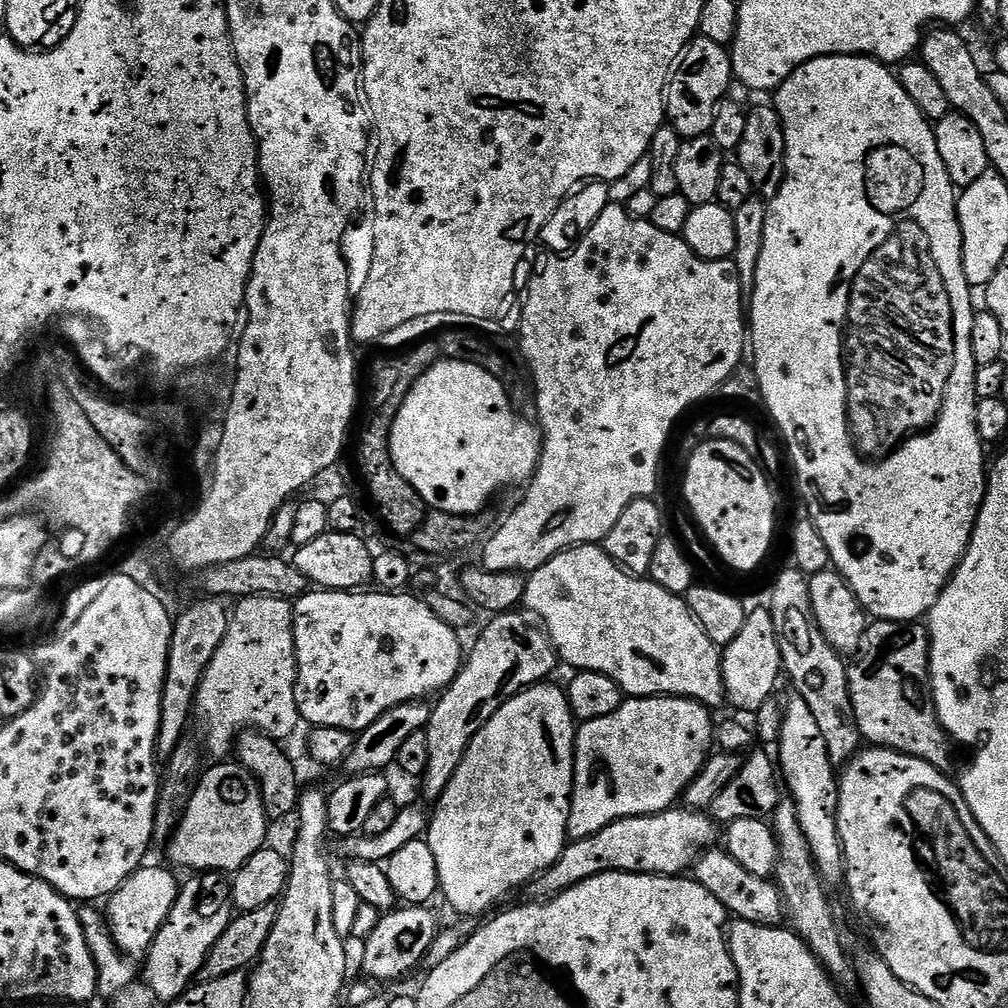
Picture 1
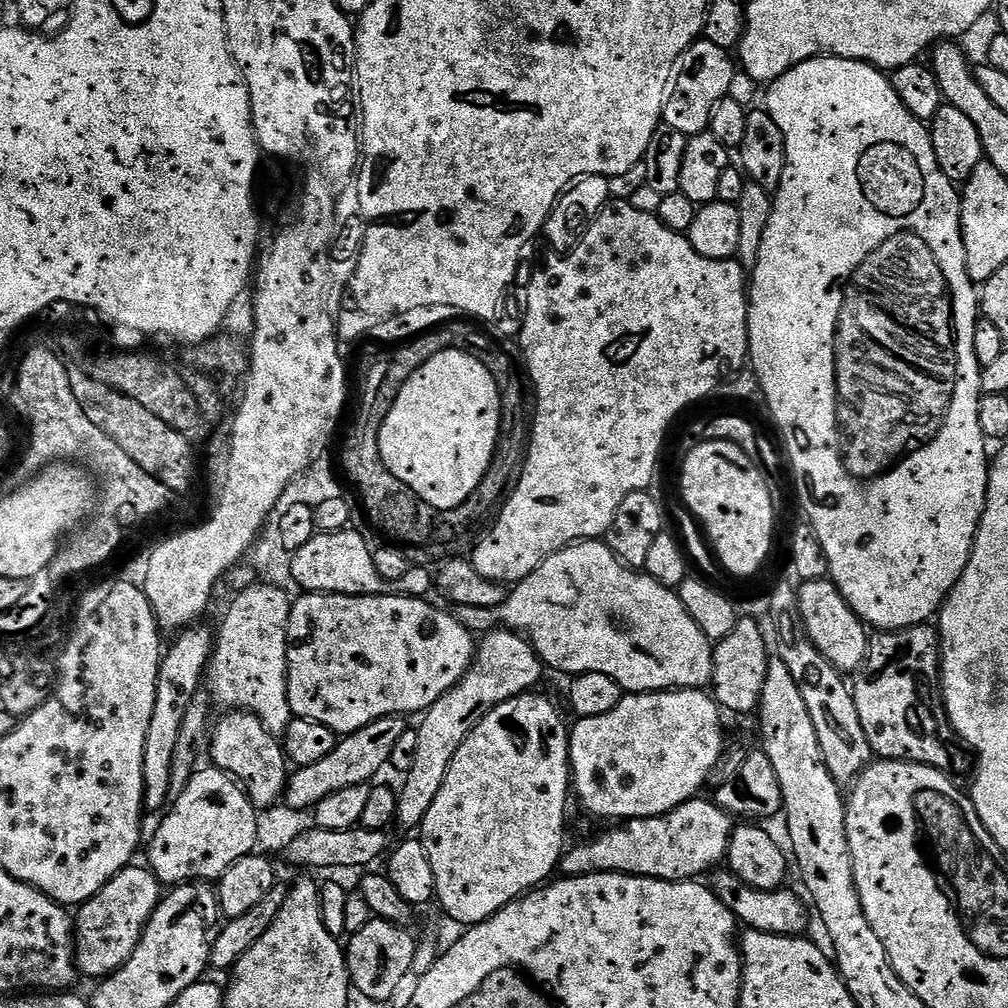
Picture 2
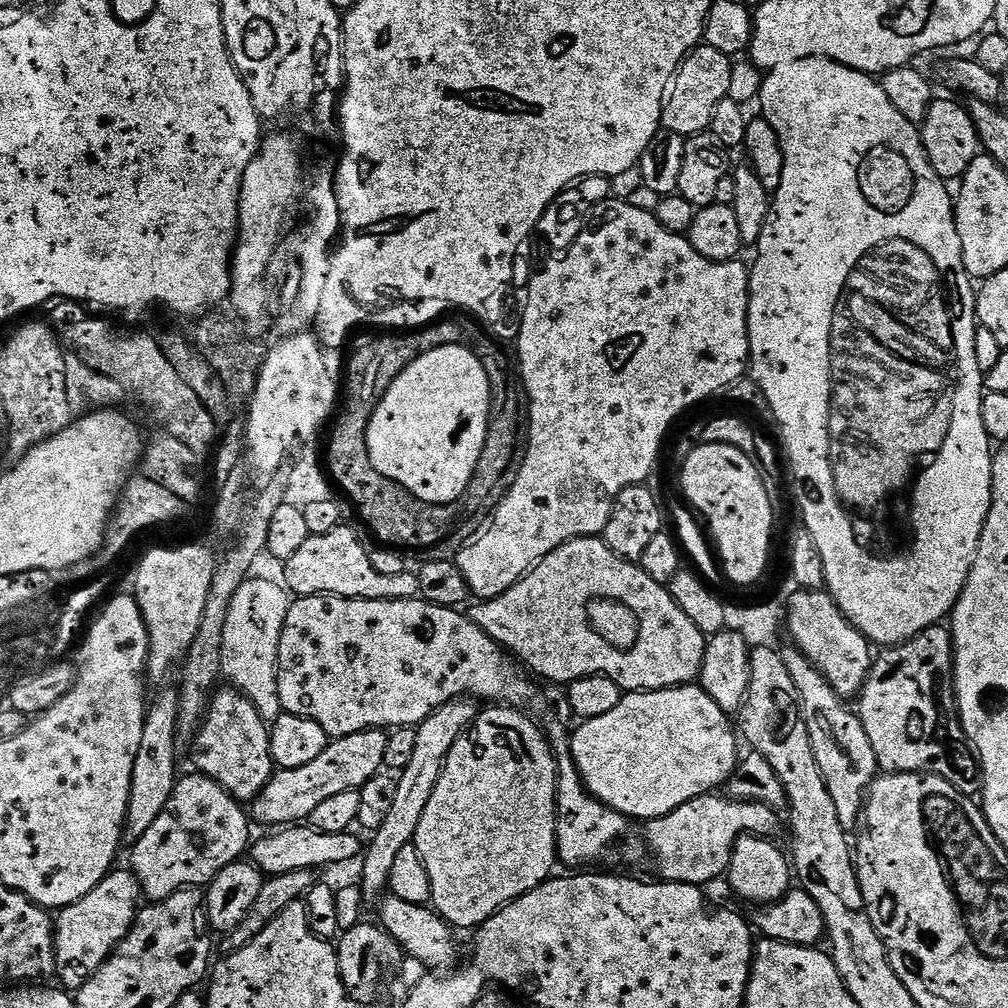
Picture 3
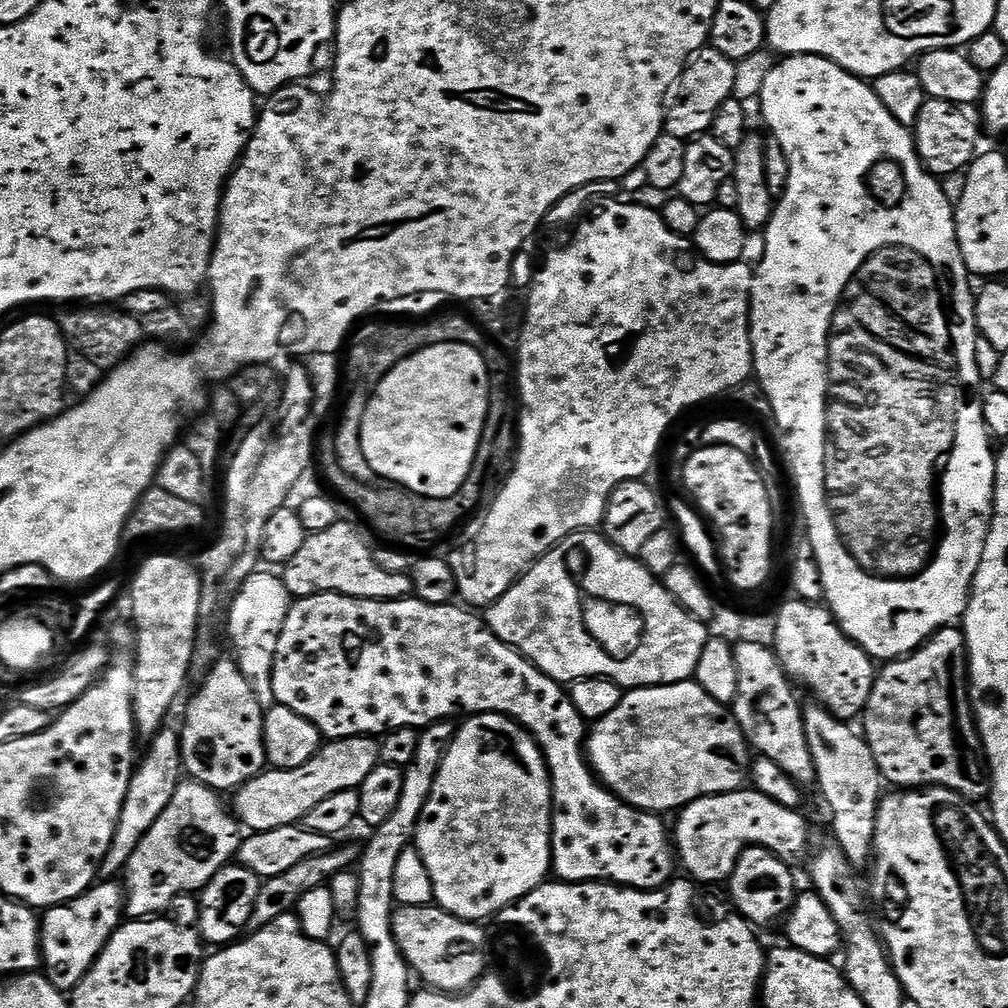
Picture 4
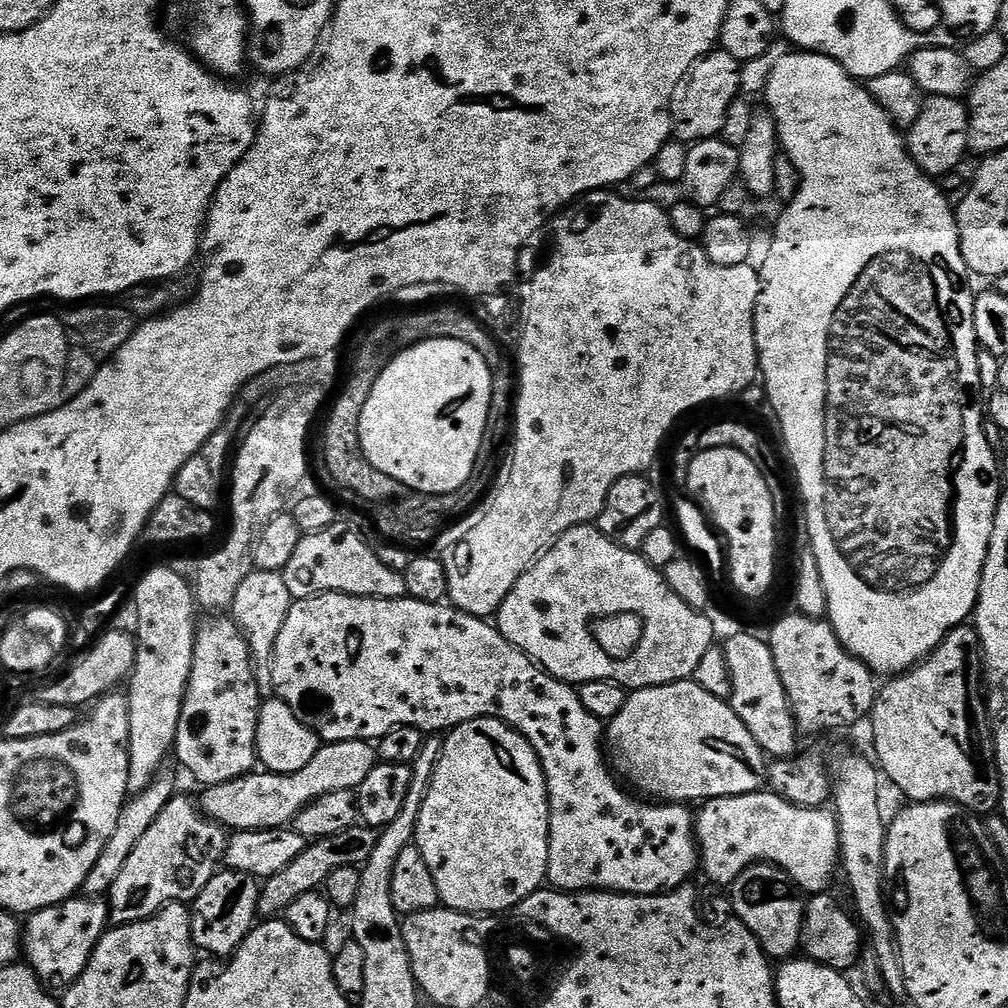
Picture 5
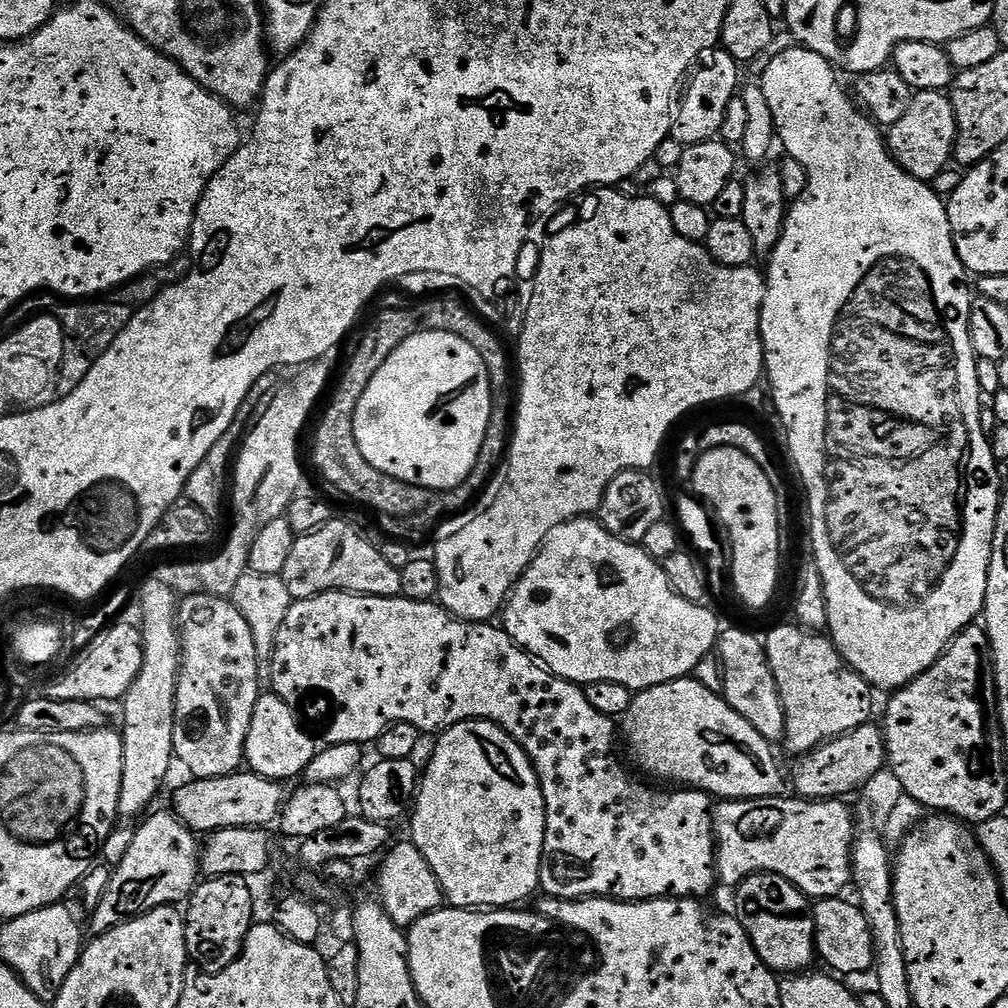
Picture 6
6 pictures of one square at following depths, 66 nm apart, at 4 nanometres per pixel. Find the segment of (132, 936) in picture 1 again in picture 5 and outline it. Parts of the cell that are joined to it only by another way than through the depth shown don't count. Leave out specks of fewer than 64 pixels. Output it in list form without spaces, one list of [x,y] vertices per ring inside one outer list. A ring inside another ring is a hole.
[[[73,898],[31,913],[22,924],[22,956],[49,990],[66,990],[86,970],[92,952],[110,927],[108,905],[100,898]]]

